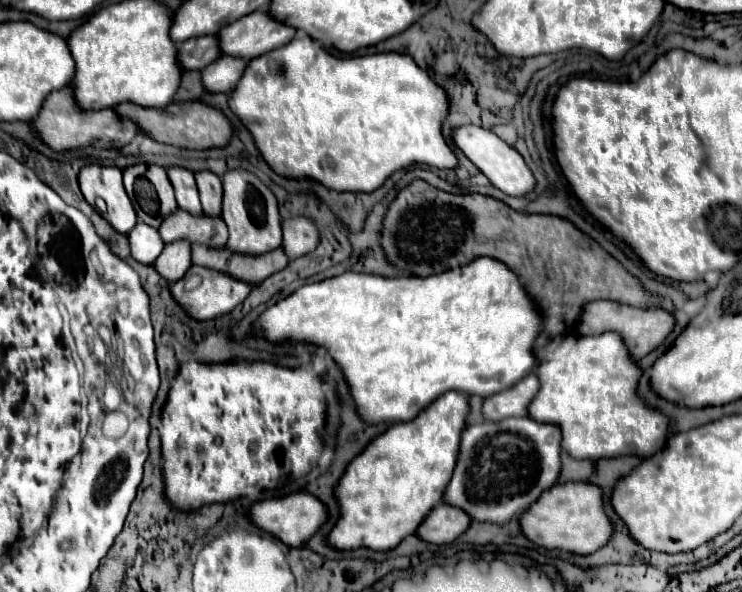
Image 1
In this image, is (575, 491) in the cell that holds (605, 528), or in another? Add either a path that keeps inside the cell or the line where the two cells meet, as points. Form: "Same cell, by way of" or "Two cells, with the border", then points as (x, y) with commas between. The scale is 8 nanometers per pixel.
Same cell, by way of (594, 506)

